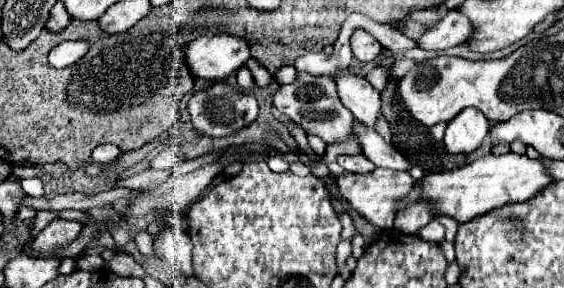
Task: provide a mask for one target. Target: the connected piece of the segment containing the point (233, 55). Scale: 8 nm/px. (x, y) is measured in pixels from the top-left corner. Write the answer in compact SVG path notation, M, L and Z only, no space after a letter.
M215 34L211 38L201 36L193 42L189 42L189 46L185 48L185 58L187 58L187 64L193 72L193 76L207 78L207 80L221 80L221 78L237 72L241 66L245 66L245 62L251 58L251 44L247 38L233 36L233 34Z

